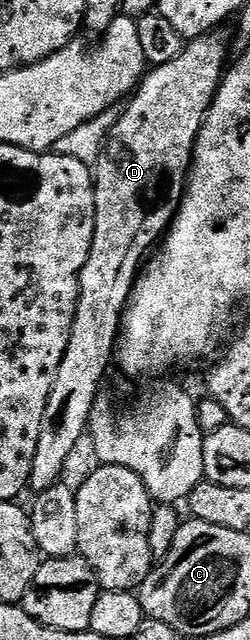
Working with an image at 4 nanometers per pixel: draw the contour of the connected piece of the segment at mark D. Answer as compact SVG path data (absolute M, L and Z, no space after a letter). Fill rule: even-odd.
M209 33L191 40L191 42L185 46L184 51L178 53L178 57L174 57L174 61L166 61L166 65L152 67L151 70L145 74L144 78L141 79L139 86L132 91L126 103L128 108L126 108L125 111L121 110L119 112L117 123L113 125L113 129L104 143L101 155L96 161L94 166L94 182L96 185L94 241L90 245L90 253L86 257L86 265L82 265L82 269L80 270L80 296L78 297L78 305L74 313L74 325L70 325L70 342L66 345L66 353L62 353L62 365L58 365L58 373L54 373L54 385L50 389L50 397L46 401L46 413L42 413L42 429L38 432L38 449L35 450L34 464L31 466L31 477L29 479L29 488L35 494L40 494L52 487L56 482L59 482L59 479L63 476L61 473L79 439L82 438L83 435L85 438L86 432L89 430L92 422L92 410L94 409L98 396L101 394L100 382L103 381L104 374L108 371L108 366L111 368L114 363L116 340L120 336L120 321L124 317L124 307L128 303L129 296L132 295L132 289L138 278L138 272L141 270L146 256L157 246L158 240L167 232L172 220L176 218L177 211L180 209L180 200L184 198L184 185L188 182L188 169L192 165L192 154L194 153L196 138L202 129L205 117L208 115L210 105L214 101L216 91L220 87L220 80L224 77L226 70L226 62L224 63L224 61L227 57L227 41L220 36L220 33Z

